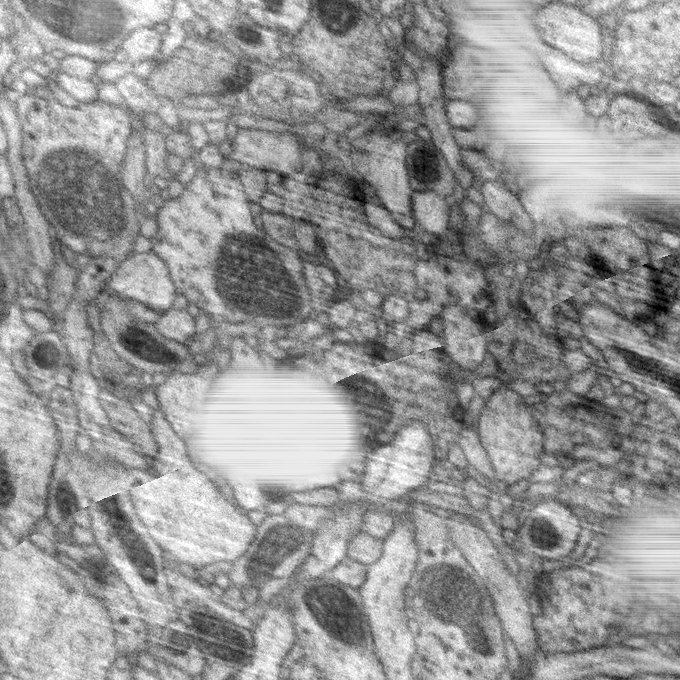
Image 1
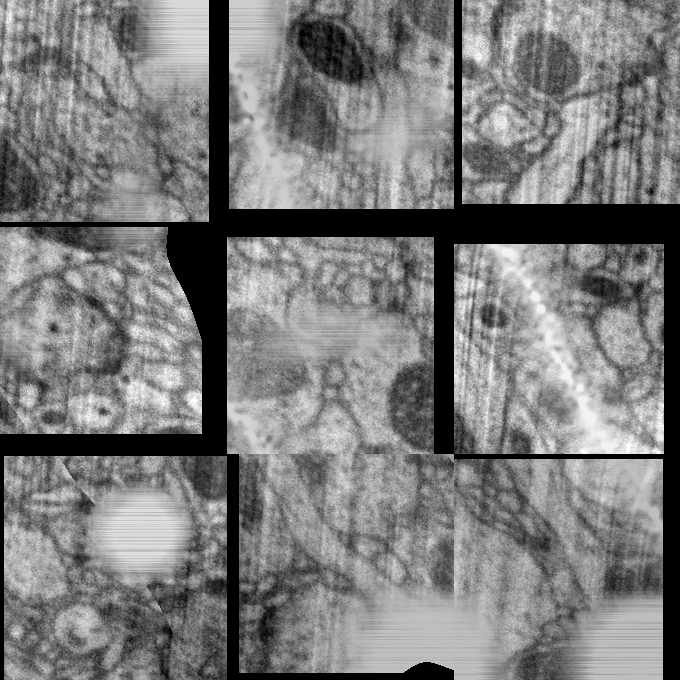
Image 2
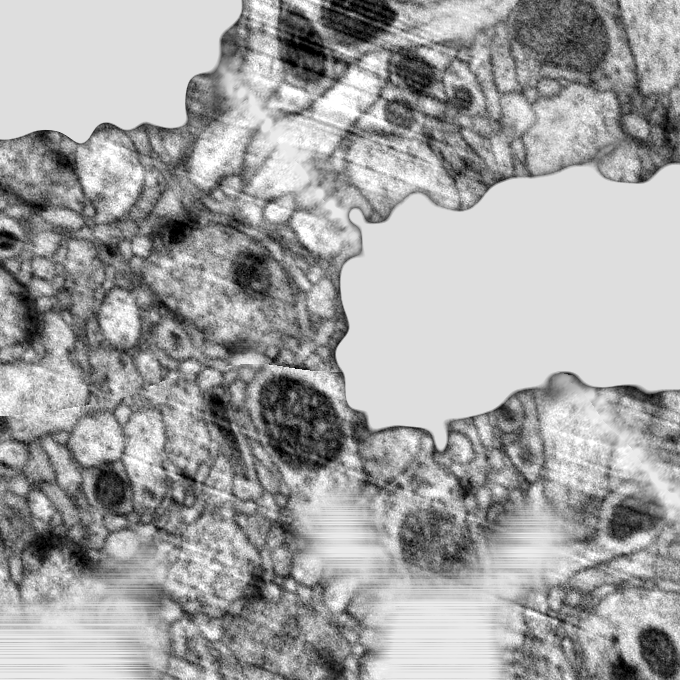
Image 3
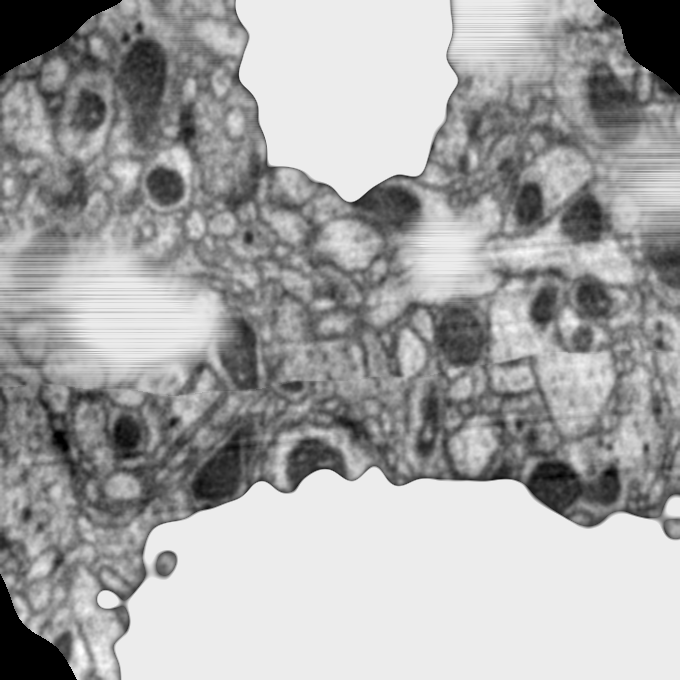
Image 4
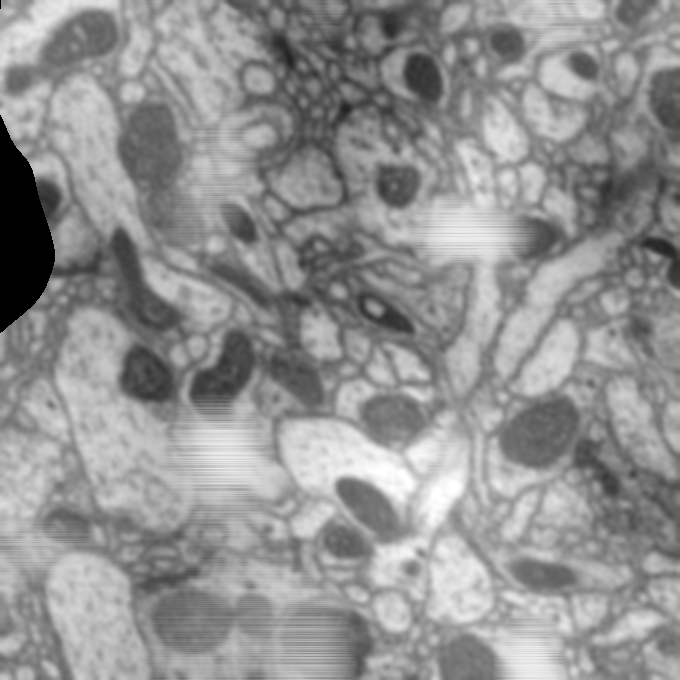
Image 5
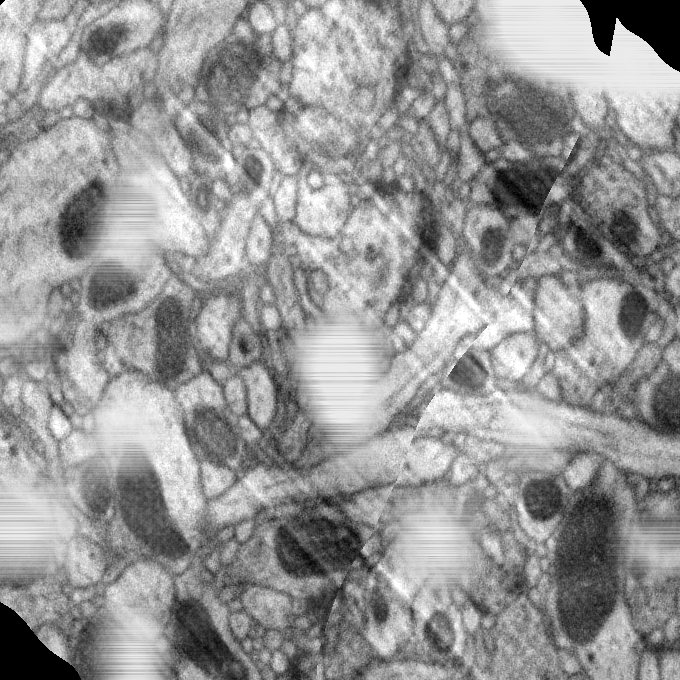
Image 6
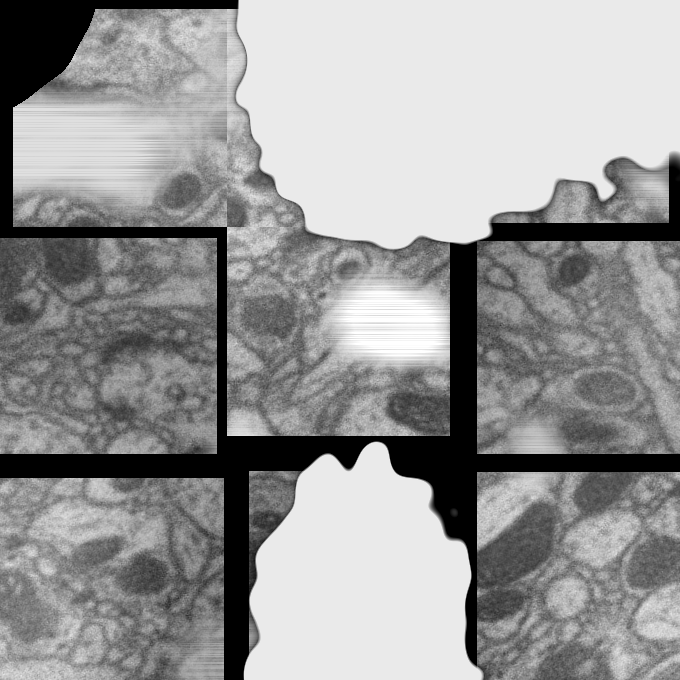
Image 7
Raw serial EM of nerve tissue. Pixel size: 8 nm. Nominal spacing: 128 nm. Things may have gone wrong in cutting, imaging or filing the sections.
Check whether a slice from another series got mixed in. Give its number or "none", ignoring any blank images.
none

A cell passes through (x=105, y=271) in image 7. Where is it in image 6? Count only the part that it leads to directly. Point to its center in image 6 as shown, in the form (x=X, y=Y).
(x=526, y=231)

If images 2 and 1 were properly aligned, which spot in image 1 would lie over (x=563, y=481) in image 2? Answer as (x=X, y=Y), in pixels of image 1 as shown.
(x=135, y=524)

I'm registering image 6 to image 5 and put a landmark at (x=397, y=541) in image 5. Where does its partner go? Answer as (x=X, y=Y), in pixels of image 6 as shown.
(x=133, y=525)

